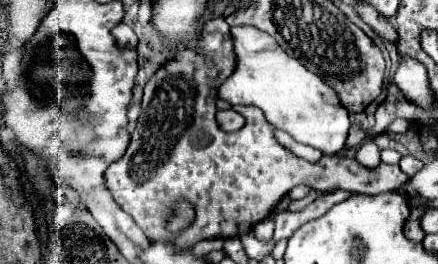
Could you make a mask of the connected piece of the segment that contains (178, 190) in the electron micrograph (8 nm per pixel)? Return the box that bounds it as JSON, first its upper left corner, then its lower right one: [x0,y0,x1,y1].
[104,18,408,248]

